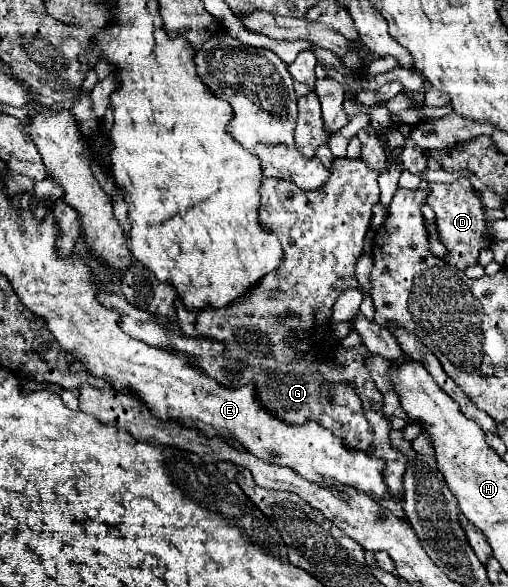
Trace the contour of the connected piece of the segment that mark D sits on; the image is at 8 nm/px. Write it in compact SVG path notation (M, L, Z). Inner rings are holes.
M461 176L459 180L451 184L429 184L431 194L427 198L427 204L437 214L437 232L441 236L441 242L447 246L449 254L443 258L449 264L457 266L459 270L465 270L467 266L477 264L477 252L489 244L491 238L487 238L487 222L481 210L481 202L473 192L471 182L467 176Z

